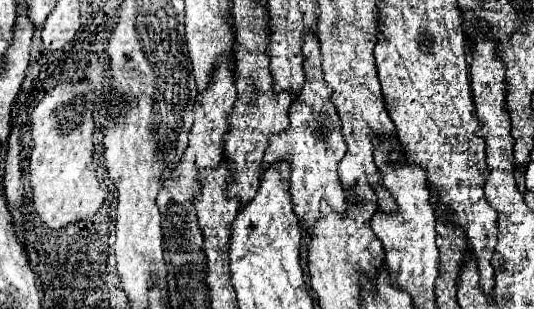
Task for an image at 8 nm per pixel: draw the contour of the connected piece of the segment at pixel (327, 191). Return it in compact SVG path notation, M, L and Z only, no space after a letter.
M313 32L305 34L303 56L305 56L305 62L303 62L305 86L291 104L291 110L289 110L291 124L285 132L271 138L269 148L263 156L263 164L265 166L279 164L279 162L289 164L289 170L291 170L291 176L289 176L291 190L289 192L293 196L293 210L299 218L299 224L309 232L317 224L317 220L323 216L319 210L321 200L327 200L327 204L339 214L347 212L345 194L343 194L339 174L337 174L337 164L345 156L347 146L343 142L337 110L331 102L331 88L323 78L319 42Z

